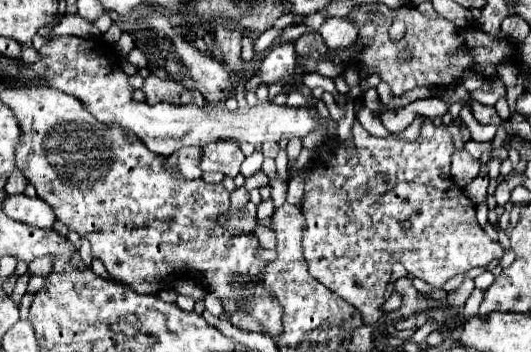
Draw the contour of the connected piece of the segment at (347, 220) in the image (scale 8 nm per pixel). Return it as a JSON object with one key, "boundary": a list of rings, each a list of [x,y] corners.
{"boundary":[[[424,117],[420,137],[416,141],[404,141],[394,135],[384,139],[374,137],[364,131],[356,119],[352,125],[352,139],[352,147],[344,147],[342,151],[322,151],[310,161],[310,169],[304,177],[304,199],[300,205],[306,217],[302,253],[310,275],[360,309],[366,325],[385,315],[380,309],[386,301],[384,295],[391,278],[392,263],[402,263],[412,277],[442,287],[450,277],[466,273],[472,267],[486,267],[504,255],[502,245],[492,241],[478,225],[474,201],[466,199],[464,189],[450,177],[454,143],[448,125],[434,125],[432,119]]]}

